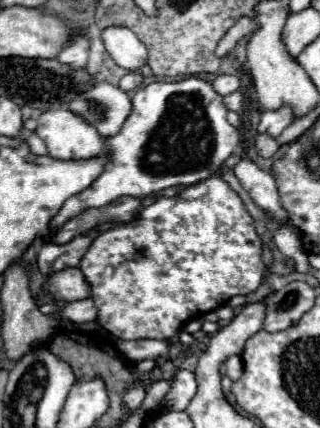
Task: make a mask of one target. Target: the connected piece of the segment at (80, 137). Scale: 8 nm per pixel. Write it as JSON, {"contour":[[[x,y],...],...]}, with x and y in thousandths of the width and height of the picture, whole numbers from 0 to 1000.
{"contour":[[[203,250],[128,264],[116,287],[109,311],[141,329],[153,367],[166,371],[284,371],[328,348],[328,325],[303,301],[266,292],[253,273],[216,264]]]}

